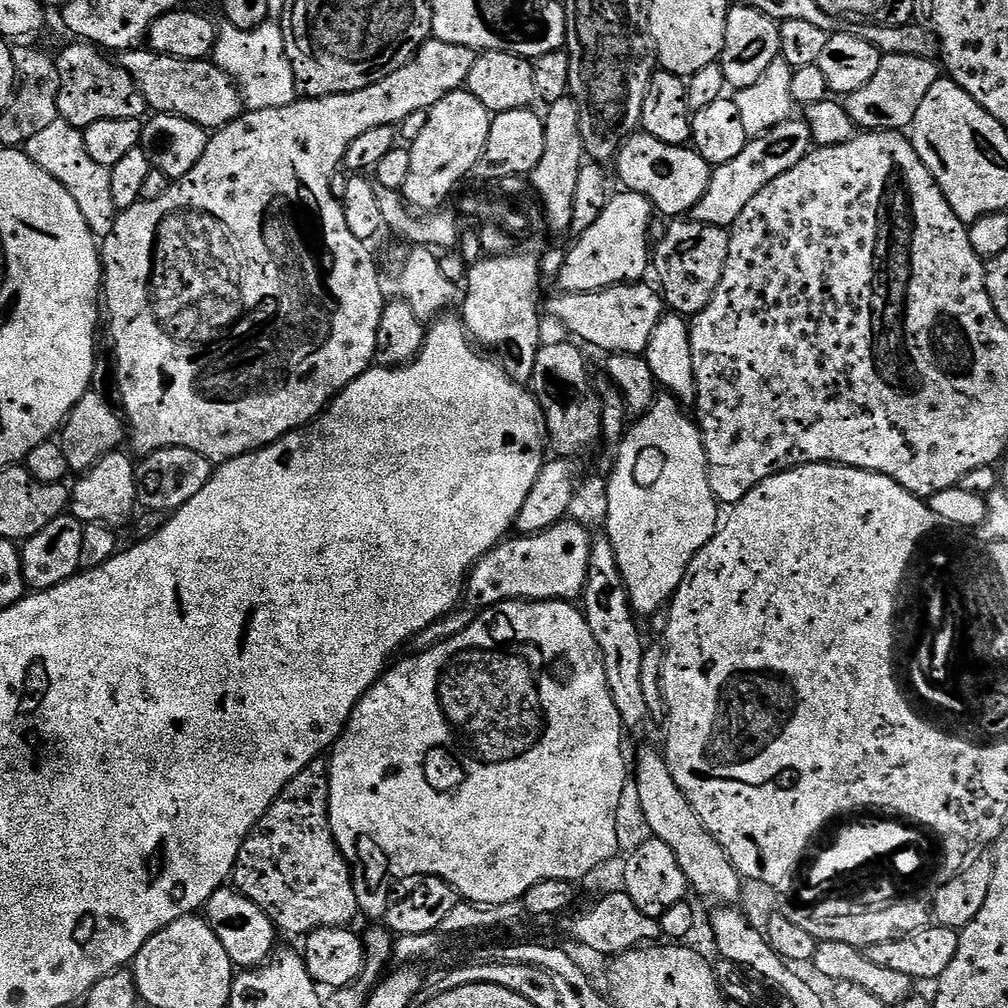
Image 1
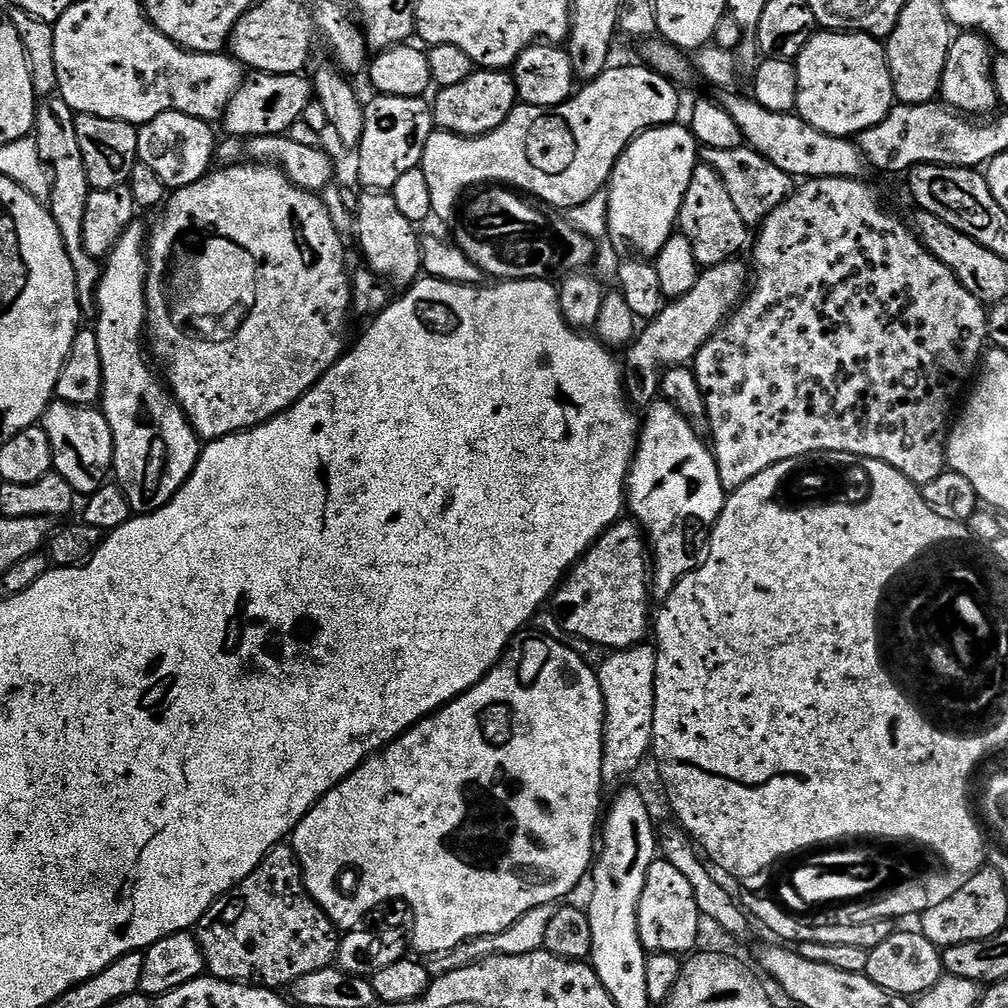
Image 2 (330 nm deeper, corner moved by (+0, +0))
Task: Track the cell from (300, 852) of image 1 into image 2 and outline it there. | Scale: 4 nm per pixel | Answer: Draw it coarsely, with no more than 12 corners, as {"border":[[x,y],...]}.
{"border":[[284,842],[194,935],[215,979],[287,989],[336,925]]}

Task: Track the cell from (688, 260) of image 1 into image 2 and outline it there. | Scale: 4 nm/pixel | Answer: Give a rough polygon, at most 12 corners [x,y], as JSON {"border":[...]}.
{"border":[[697,163],[678,232],[701,269],[749,243],[730,190]]}

